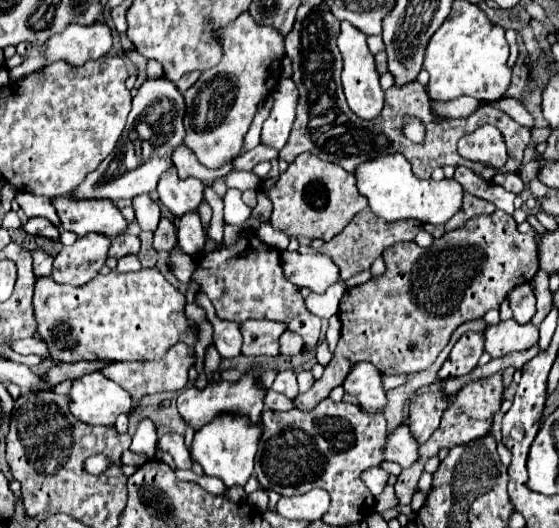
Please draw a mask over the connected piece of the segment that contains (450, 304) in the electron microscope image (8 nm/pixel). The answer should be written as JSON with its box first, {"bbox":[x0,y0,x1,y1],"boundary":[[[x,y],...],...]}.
{"bbox":[296,210,538,410],"boundary":[[[496,210],[490,216],[470,218],[464,226],[444,232],[434,240],[430,248],[420,248],[416,242],[394,244],[384,252],[386,272],[380,280],[368,280],[356,288],[348,288],[340,300],[342,332],[328,366],[324,366],[322,378],[314,386],[296,398],[296,406],[302,410],[314,408],[324,400],[334,386],[340,386],[356,362],[372,362],[384,374],[416,374],[436,360],[442,348],[448,344],[452,332],[474,318],[482,318],[490,308],[498,308],[500,302],[520,284],[526,284],[538,272],[538,248],[534,234],[522,234],[516,230],[516,222],[510,214]]]}

